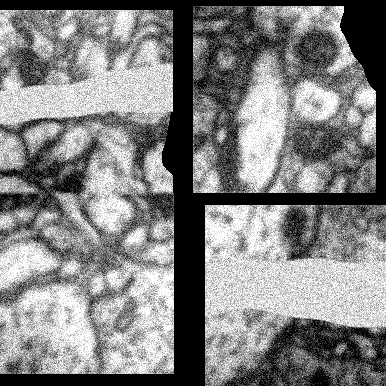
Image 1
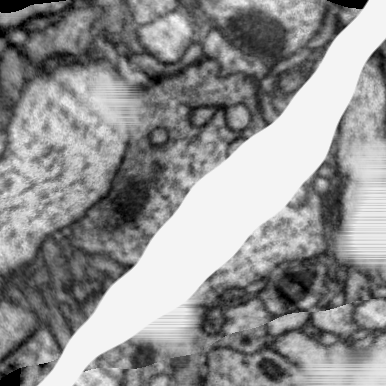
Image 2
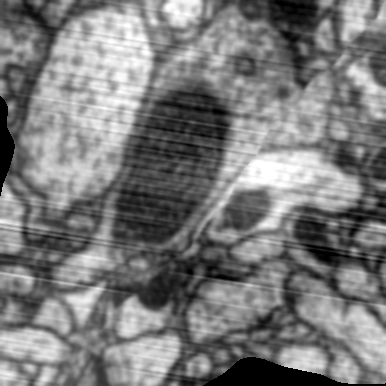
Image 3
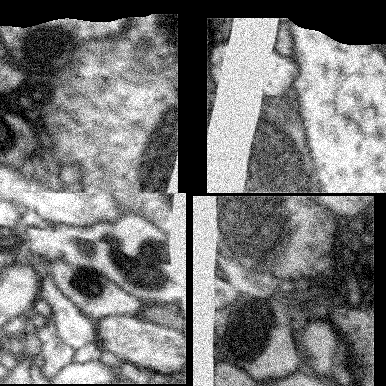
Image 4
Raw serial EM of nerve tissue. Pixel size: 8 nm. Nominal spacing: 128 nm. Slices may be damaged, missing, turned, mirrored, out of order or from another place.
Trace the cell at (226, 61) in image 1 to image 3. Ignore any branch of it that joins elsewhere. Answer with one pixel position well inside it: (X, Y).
(324, 38)

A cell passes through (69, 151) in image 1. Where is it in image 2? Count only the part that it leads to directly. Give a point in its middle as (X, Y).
(375, 313)

